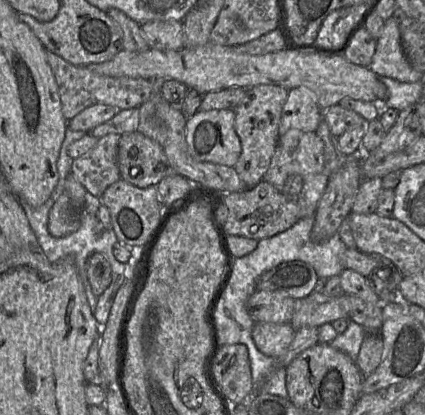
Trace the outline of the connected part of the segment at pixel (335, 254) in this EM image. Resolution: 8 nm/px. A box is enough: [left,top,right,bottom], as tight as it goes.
[215,216,346,398]

